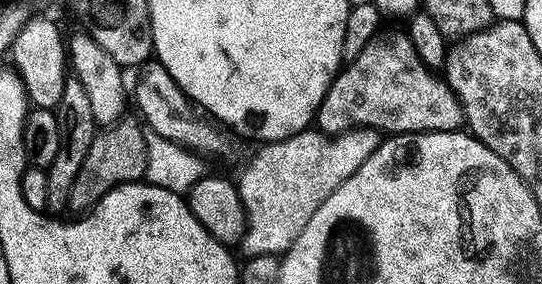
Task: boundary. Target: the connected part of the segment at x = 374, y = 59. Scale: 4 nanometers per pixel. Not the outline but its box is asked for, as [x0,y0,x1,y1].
[316,33,464,136]

